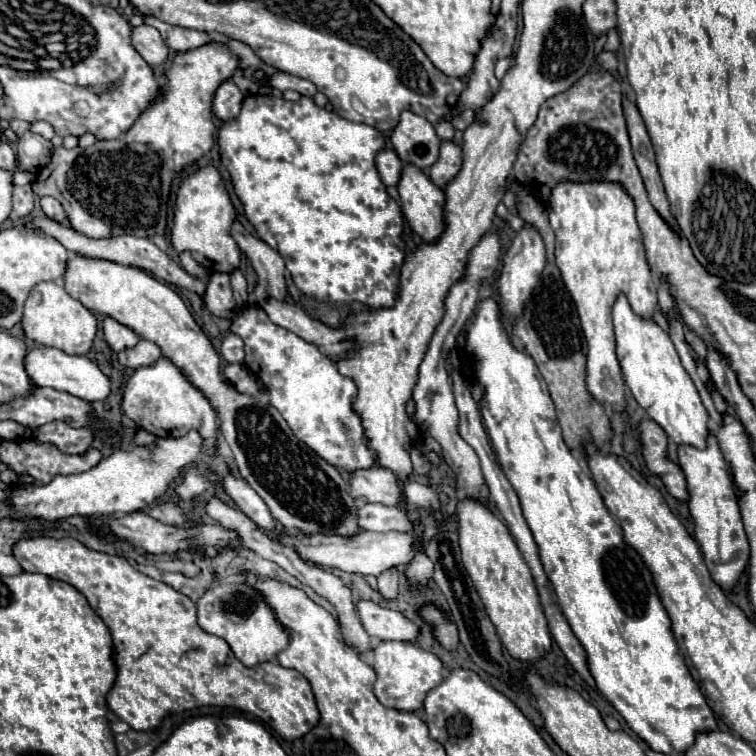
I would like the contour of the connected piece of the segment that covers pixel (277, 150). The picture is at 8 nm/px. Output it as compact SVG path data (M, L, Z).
M249 95L243 101L239 117L225 121L225 125L221 125L221 129L219 129L221 163L225 165L225 169L231 175L233 189L245 207L245 217L255 227L257 235L283 257L285 267L289 269L297 289L317 301L359 303L367 309L385 309L385 307L395 305L395 297L399 295L399 269L403 265L403 257L407 257L407 245L403 241L401 207L397 205L395 199L391 199L387 195L387 189L385 189L385 185L377 173L377 167L375 167L375 157L383 147L385 147L385 139L375 127L365 125L365 123L353 123L353 121L339 117L333 111L321 109L313 103L311 97L301 97L299 101L285 101L285 99L273 97L273 95Z

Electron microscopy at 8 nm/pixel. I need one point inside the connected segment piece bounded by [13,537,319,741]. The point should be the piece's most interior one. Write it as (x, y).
(165, 664)

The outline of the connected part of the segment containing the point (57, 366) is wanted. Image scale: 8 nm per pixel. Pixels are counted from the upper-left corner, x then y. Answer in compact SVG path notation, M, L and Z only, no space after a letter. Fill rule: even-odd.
M35 347L29 349L25 357L25 367L33 383L39 387L53 387L57 391L67 391L85 401L105 401L111 395L109 377L97 367L95 361L83 355L67 355L55 347Z

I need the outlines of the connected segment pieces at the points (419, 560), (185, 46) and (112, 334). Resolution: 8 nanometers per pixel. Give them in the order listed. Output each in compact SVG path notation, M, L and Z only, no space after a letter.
M415 553L413 561L407 565L407 579L409 585L415 583L427 583L427 579L433 575L433 561L425 553Z
M145 17L145 23L155 27L161 33L161 37L165 39L165 43L179 53L213 43L209 33L193 31L193 29L185 29L185 27L177 27L177 25L167 25L165 21L159 21L157 17Z
M111 317L103 319L103 335L105 335L105 341L111 345L113 351L131 349L131 347L135 347L139 343L139 335L133 329L117 323Z

